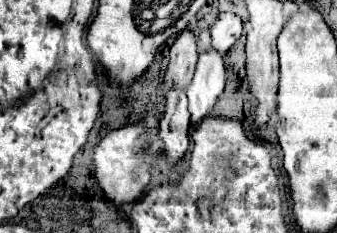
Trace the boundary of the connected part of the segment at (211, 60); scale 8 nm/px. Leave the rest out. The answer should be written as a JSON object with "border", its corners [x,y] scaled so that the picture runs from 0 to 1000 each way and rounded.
{"border":[[[614,210],[591,236],[579,330],[555,373],[567,536],[585,536],[626,494],[650,408],[668,382],[668,279],[662,245],[632,210]]]}

